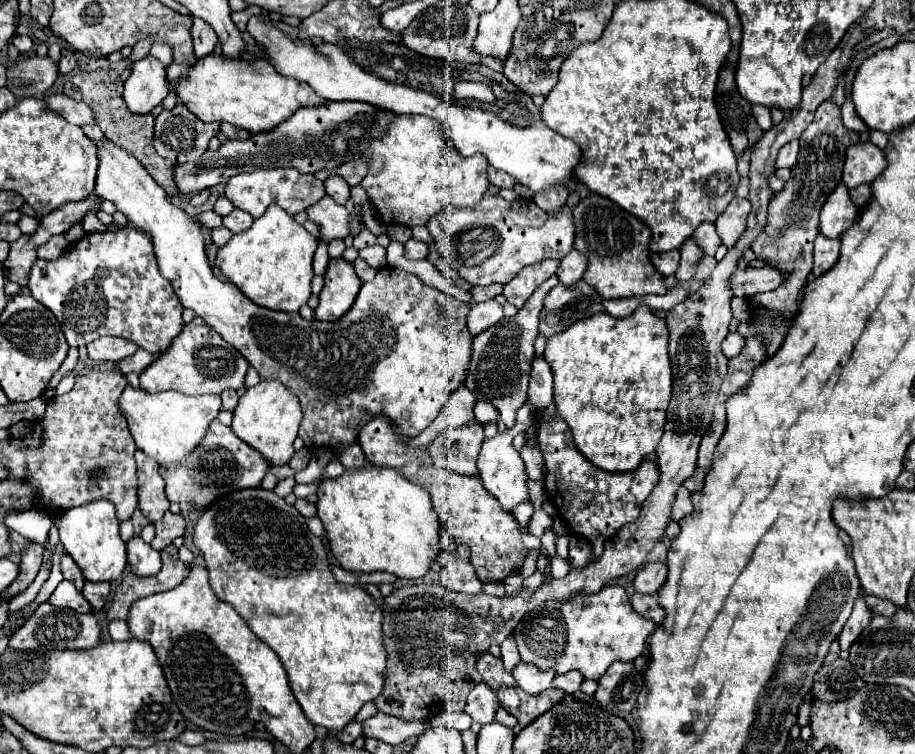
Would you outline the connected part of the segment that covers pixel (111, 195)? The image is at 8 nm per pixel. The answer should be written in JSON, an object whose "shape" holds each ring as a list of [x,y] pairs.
{"shape":[[[113,143],[97,147],[99,171],[95,193],[107,201],[113,201],[133,227],[151,237],[159,271],[171,281],[181,305],[201,315],[207,325],[211,325],[227,343],[245,355],[249,365],[255,367],[261,377],[279,379],[299,397],[303,407],[299,437],[305,441],[305,447],[345,447],[357,439],[361,425],[365,425],[365,421],[373,419],[377,413],[385,413],[401,435],[415,437],[443,411],[449,395],[463,387],[473,351],[473,335],[467,327],[467,313],[471,305],[425,285],[413,273],[393,267],[379,269],[373,281],[361,285],[353,309],[349,309],[341,321],[305,321],[299,313],[273,311],[255,305],[239,291],[239,287],[229,281],[221,281],[213,273],[205,253],[205,235],[201,225],[169,201],[167,193],[153,181],[153,177],[149,177],[145,167],[133,155],[123,153],[123,149]]]}

